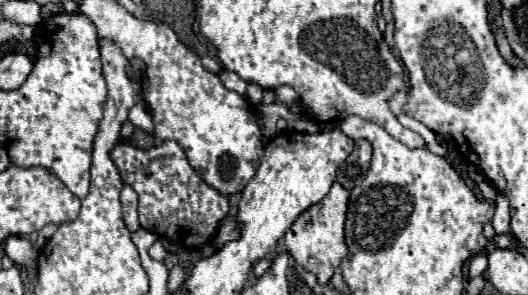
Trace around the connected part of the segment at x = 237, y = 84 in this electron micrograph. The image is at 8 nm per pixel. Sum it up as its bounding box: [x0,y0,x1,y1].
[220,70,248,98]

